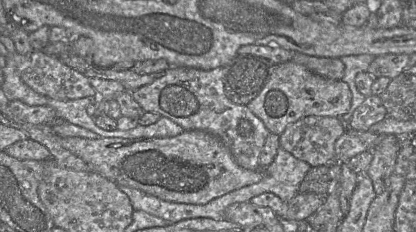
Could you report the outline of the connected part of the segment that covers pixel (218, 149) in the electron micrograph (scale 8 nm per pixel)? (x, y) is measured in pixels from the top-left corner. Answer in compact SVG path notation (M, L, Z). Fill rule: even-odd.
M185 130L174 137L89 139L62 137L61 145L117 186L128 186L168 202L207 204L244 186L260 181L265 170L248 170L237 164L216 136L202 130Z

